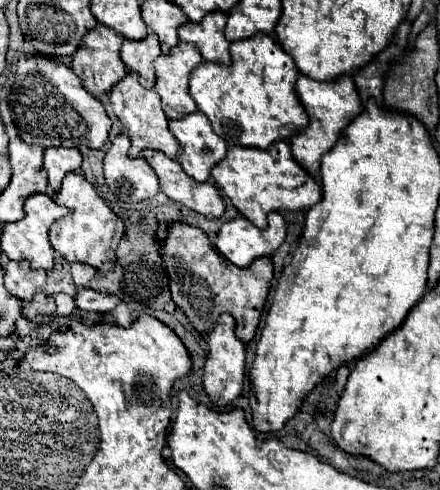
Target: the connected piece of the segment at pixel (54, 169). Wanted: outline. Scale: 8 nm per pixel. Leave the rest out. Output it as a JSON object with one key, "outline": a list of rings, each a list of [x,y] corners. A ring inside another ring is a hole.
{"outline":[[[52,148],[44,152],[44,168],[48,172],[48,184],[56,192],[62,186],[62,178],[68,172],[80,170],[82,154],[76,148]]]}

